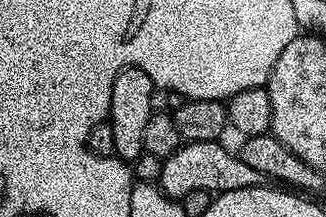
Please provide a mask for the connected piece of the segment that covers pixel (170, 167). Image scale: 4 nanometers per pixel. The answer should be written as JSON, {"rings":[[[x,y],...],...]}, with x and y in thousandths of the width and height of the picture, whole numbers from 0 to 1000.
{"rings":[[[653,645],[564,654],[528,714],[500,737],[500,774],[482,829],[482,857],[531,922],[558,926],[567,903],[595,880],[712,880],[755,862],[804,862],[813,829],[788,779],[752,760],[718,691],[681,677],[684,659]]]}

